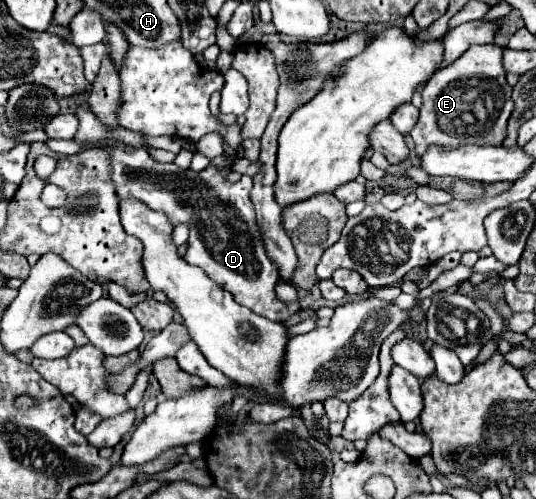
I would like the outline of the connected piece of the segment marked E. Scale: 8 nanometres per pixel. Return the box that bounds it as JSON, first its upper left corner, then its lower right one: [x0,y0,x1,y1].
[412,45,514,157]

